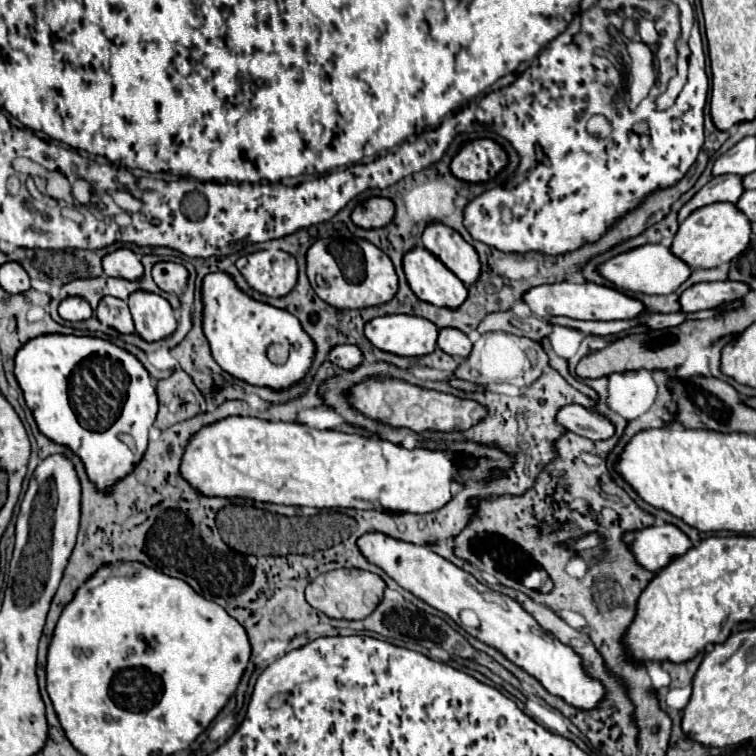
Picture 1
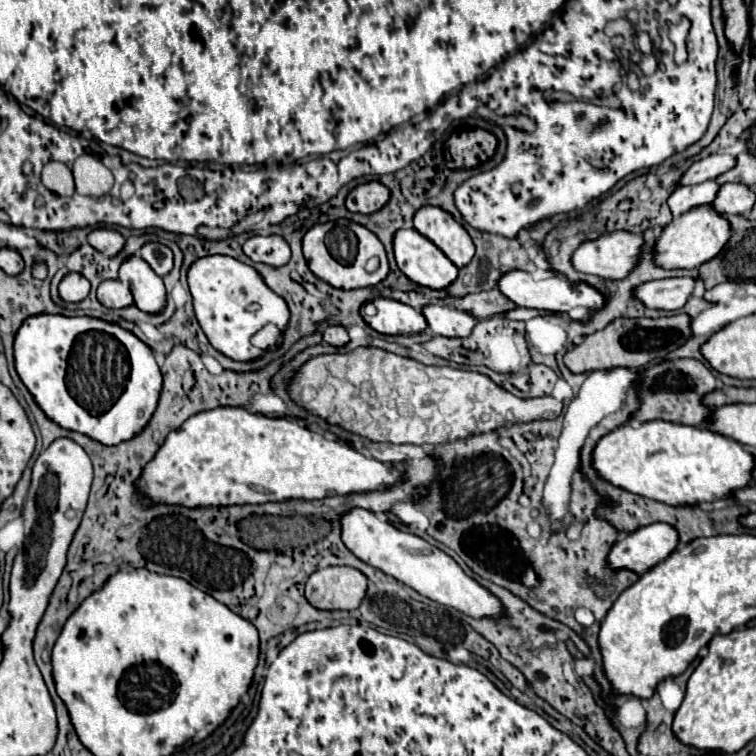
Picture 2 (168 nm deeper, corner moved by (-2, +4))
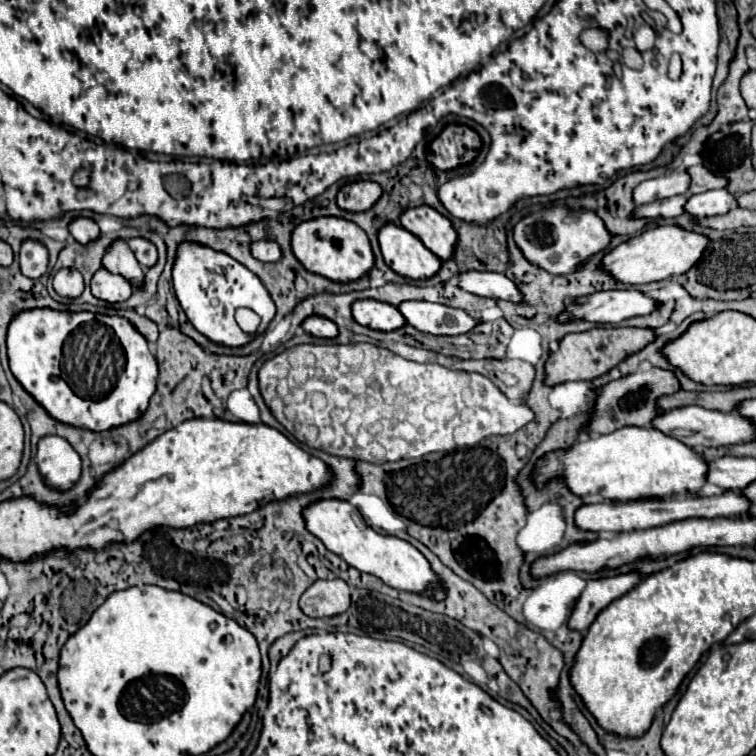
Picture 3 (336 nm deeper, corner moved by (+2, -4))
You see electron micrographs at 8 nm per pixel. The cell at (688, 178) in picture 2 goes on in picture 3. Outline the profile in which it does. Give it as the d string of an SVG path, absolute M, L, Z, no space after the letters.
M675 170L675 172L669 172L667 176L659 176L659 178L639 182L633 190L633 202L637 206L641 206L641 204L649 204L653 200L671 198L677 194L687 194L687 190L689 190L687 172Z

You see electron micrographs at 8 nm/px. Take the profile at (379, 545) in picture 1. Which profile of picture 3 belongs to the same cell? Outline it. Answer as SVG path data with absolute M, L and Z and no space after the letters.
M337 498L315 500L303 510L303 520L305 520L305 528L313 536L317 536L327 546L327 550L341 556L349 566L357 568L359 572L373 574L397 590L423 594L425 586L427 586L427 588L431 588L431 594L437 600L445 598L445 592L443 592L437 576L433 576L425 556L417 548L413 548L409 542L405 542L397 536L377 534L373 528L369 528L363 522L357 508L353 504L349 504L347 500L337 500Z

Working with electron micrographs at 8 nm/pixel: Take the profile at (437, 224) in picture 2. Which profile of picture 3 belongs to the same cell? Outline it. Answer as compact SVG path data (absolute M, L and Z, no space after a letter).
M423 204L423 206L407 208L399 216L399 222L441 260L453 258L453 244L457 244L457 234L447 216Z

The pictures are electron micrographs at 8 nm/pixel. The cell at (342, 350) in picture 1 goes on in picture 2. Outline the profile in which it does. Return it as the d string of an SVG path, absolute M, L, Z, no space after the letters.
M333 326L333 328L325 328L323 340L335 348L341 348L341 346L349 344L349 334L343 326Z

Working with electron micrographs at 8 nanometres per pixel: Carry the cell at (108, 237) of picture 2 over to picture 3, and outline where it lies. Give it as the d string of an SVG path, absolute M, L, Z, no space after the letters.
M75 218L69 222L69 232L77 242L87 244L99 236L99 226L91 218Z

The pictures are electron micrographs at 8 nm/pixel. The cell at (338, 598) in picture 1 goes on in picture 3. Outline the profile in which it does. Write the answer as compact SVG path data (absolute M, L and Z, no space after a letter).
M335 578L335 580L317 580L313 582L301 596L301 610L311 618L327 618L345 612L351 604L351 590L349 586Z

